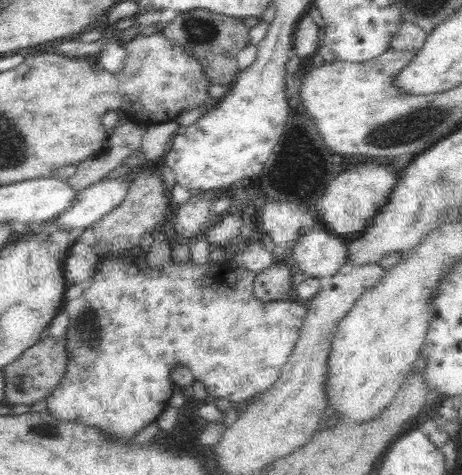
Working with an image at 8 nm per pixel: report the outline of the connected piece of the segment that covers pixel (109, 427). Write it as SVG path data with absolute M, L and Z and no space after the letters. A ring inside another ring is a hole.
M189 258L184 263L176 264L174 262L168 261L167 264L164 264L162 267L158 269L150 269L150 266L147 266L148 269L141 270L141 264L128 264L128 262L122 262L122 260L104 260L104 262L100 262L98 264L98 272L94 274L94 278L92 278L92 286L86 288L76 300L72 300L70 302L65 301L63 302L62 310L68 314L70 317L70 324L68 328L66 328L66 341L64 343L65 351L67 354L67 365L66 365L66 372L64 376L61 378L60 384L56 385L56 388L47 396L45 399L46 406L48 407L47 411L53 416L53 418L57 418L58 420L69 420L70 422L77 422L78 424L85 424L86 426L93 426L95 429L100 429L105 436L110 436L111 438L117 438L117 440L126 440L126 438L133 438L135 435L140 432L144 426L148 426L151 422L157 420L157 418L162 414L162 411L167 408L169 405L169 401L171 398L171 389L175 386L175 384L170 379L171 370L176 367L176 364L180 364L180 366L186 366L189 368L193 374L193 377L196 381L200 381L204 383L205 389L209 394L210 399L226 399L230 402L236 402L236 404L243 405L244 403L248 403L249 401L253 400L258 393L262 393L265 390L268 390L275 382L278 380L280 376L280 372L282 367L286 362L288 362L288 356L292 354L292 350L294 350L294 346L296 346L296 341L299 340L300 337L300 330L302 329L302 324L304 324L304 318L307 315L307 305L305 302L292 302L290 299L286 301L271 301L271 302L262 302L258 301L256 297L254 297L254 278L256 278L257 274L252 273L246 270L240 269L230 269L228 267L227 262L222 262L221 264L210 265L210 262L202 265L194 265L192 262L189 262Z

